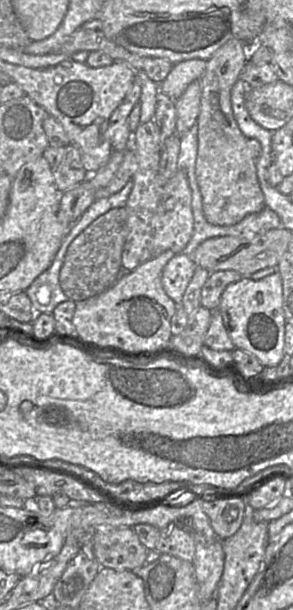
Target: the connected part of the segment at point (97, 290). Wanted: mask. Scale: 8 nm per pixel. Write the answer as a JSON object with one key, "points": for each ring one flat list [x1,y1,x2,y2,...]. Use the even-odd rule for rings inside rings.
{"points":[[114,208,95,219,70,243,59,274,60,287,69,300,75,303,87,300,105,291,119,278,126,236,126,210]]}

